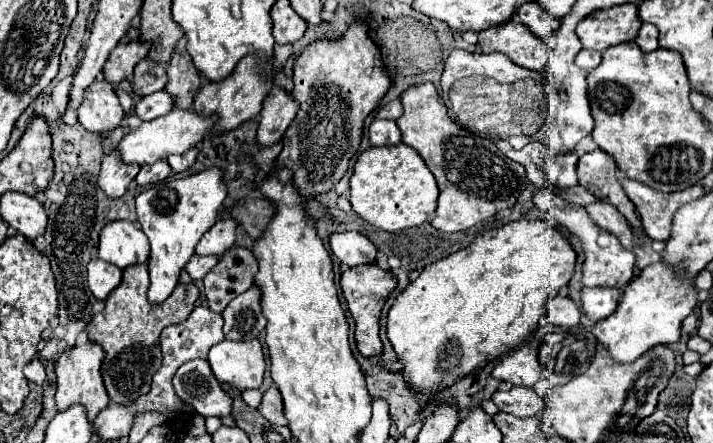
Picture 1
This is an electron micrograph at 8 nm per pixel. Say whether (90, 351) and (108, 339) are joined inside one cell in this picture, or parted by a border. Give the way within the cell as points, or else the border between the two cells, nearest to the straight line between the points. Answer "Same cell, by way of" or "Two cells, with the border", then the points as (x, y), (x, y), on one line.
Two cells, with the border (90, 341), (100, 344), (105, 352), (101, 375), (111, 401)

